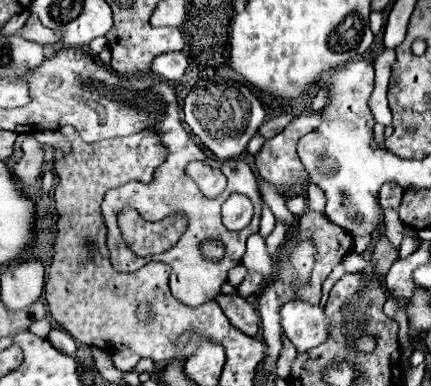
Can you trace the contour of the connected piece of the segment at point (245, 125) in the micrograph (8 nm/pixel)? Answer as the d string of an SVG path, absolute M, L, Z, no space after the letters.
M199 80L185 98L185 122L221 160L237 158L247 148L247 142L253 138L263 120L265 110L257 96L245 84L235 80Z

